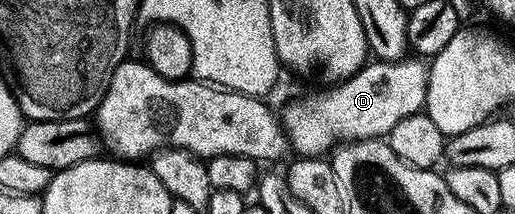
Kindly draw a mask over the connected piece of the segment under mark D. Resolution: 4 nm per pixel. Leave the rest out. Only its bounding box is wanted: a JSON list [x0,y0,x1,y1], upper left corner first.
[280,59,427,157]

